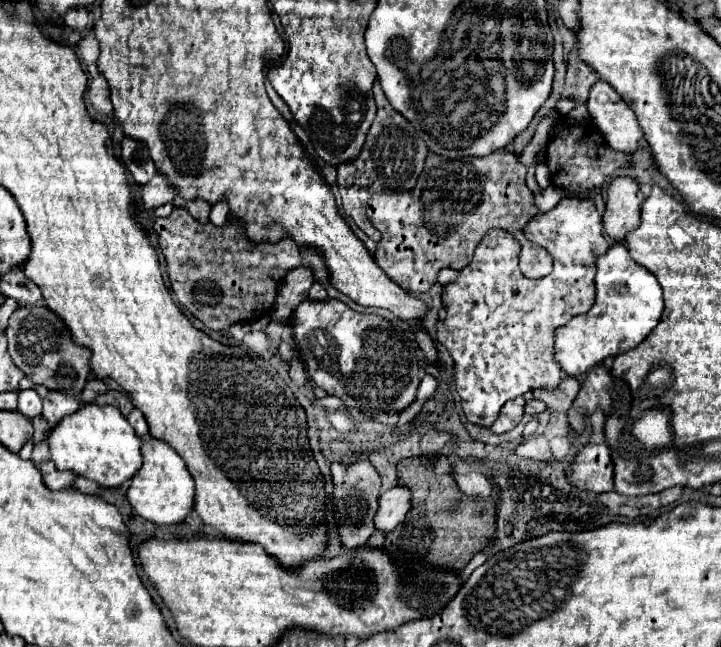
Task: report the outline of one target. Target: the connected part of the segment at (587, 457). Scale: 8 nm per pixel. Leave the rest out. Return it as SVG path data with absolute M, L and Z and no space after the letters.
M586 444L566 468L568 482L582 492L612 492L614 490L614 466L610 448L602 444Z

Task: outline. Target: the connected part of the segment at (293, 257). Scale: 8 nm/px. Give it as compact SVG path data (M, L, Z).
M174 208L168 218L156 218L154 222L176 300L214 332L224 332L236 322L250 322L264 316L272 308L286 272L304 266L300 250L292 240L256 246L240 228L232 220L224 228L200 224L186 208Z

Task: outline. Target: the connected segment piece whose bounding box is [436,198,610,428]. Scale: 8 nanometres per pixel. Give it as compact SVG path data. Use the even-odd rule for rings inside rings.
M562 198L550 212L540 212L532 222L528 222L526 238L546 248L552 256L554 270L548 276L538 280L526 278L518 268L518 240L504 230L490 230L476 246L472 262L462 268L460 276L454 282L442 288L442 306L446 310L446 318L436 324L436 338L454 360L456 390L468 422L486 428L494 424L502 406L508 400L524 396L526 392L536 388L558 388L564 374L552 356L554 332L560 326L568 324L570 318L588 312L590 306L596 302L596 258L610 248L608 238L602 234L602 216L596 210L594 202L588 198ZM474 310L486 320L474 320Z

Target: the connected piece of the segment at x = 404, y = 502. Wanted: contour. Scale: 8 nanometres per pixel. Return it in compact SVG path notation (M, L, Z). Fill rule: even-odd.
M394 486L388 492L380 494L378 510L374 516L374 528L384 534L392 532L404 520L410 506L410 492L406 486Z

